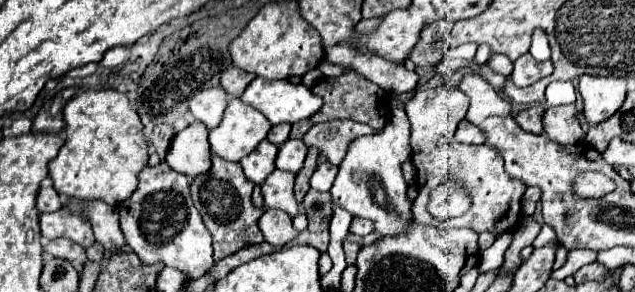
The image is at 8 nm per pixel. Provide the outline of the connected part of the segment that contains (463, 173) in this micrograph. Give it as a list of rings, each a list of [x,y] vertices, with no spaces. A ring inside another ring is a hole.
[[[447,85],[421,89],[417,95],[407,103],[405,111],[411,123],[411,149],[413,149],[413,165],[417,167],[419,177],[419,195],[413,203],[413,215],[419,223],[433,225],[433,227],[471,227],[475,231],[489,231],[495,237],[503,235],[505,231],[513,231],[513,227],[521,221],[521,197],[525,193],[525,185],[519,179],[505,175],[501,153],[489,145],[465,145],[455,139],[455,131],[459,121],[465,119],[469,107],[469,97]],[[445,181],[455,181],[469,189],[471,207],[465,215],[455,217],[455,221],[437,221],[429,211],[429,195],[435,187]],[[503,221],[503,231],[495,231],[497,225]]]

